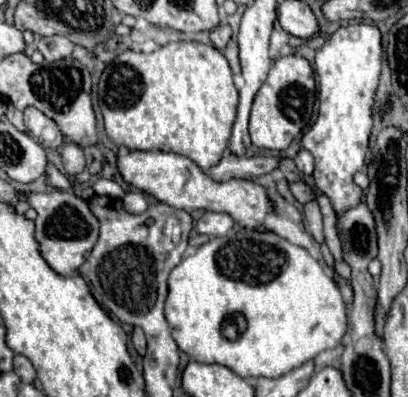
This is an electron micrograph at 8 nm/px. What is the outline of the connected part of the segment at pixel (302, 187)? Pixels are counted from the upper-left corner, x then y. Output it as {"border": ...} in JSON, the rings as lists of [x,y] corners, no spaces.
{"border":[[[293,182],[293,184],[289,184],[289,188],[291,188],[291,194],[295,196],[295,200],[299,200],[301,204],[305,204],[307,200],[315,198],[311,186],[307,186],[305,182]]]}

